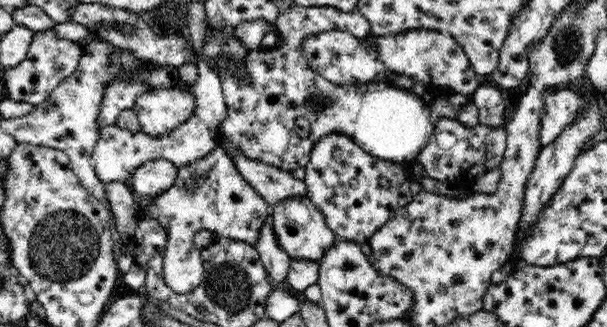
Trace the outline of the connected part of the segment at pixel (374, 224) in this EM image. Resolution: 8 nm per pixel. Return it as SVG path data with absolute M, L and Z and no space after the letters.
M331 133L323 137L313 147L305 171L307 197L323 211L329 229L349 243L369 243L371 235L413 201L405 165L373 157L347 135Z

